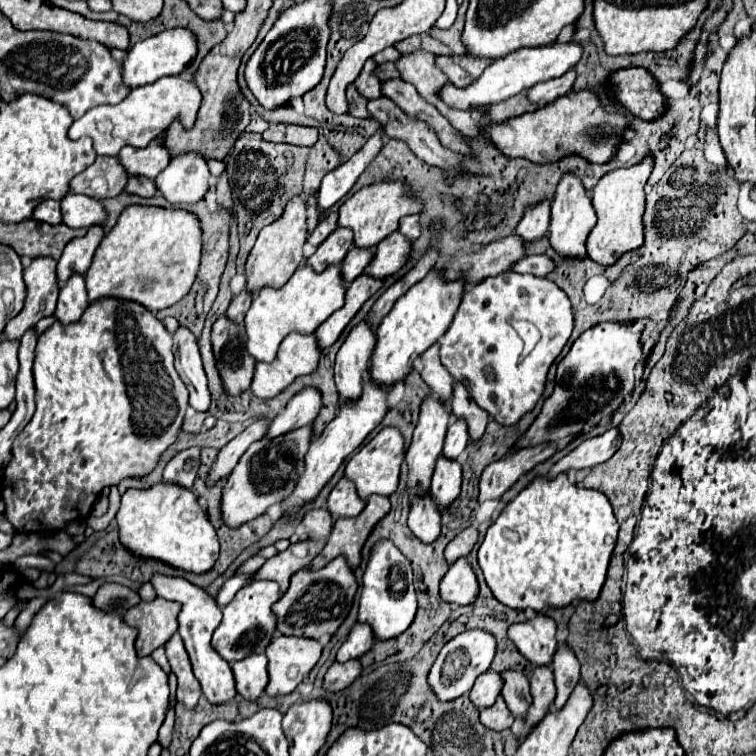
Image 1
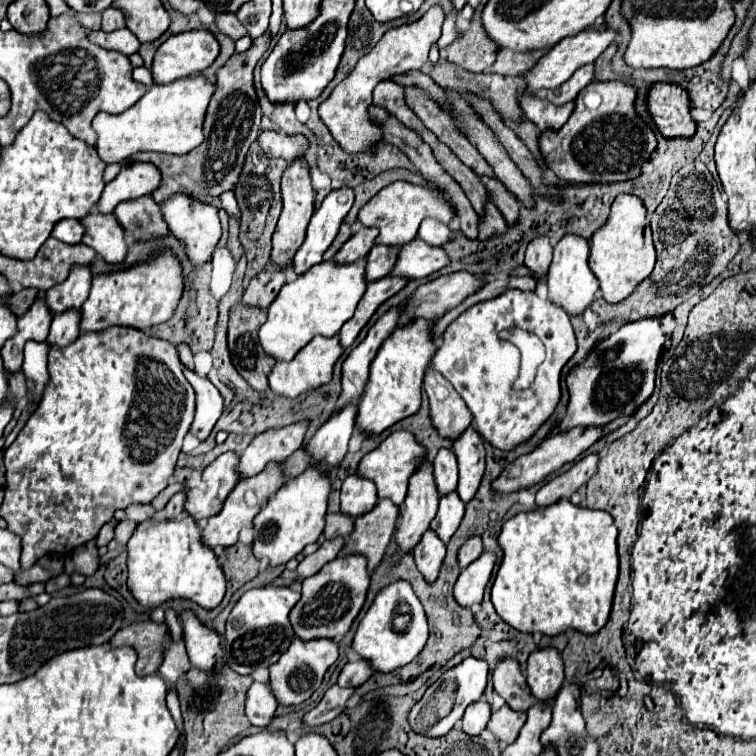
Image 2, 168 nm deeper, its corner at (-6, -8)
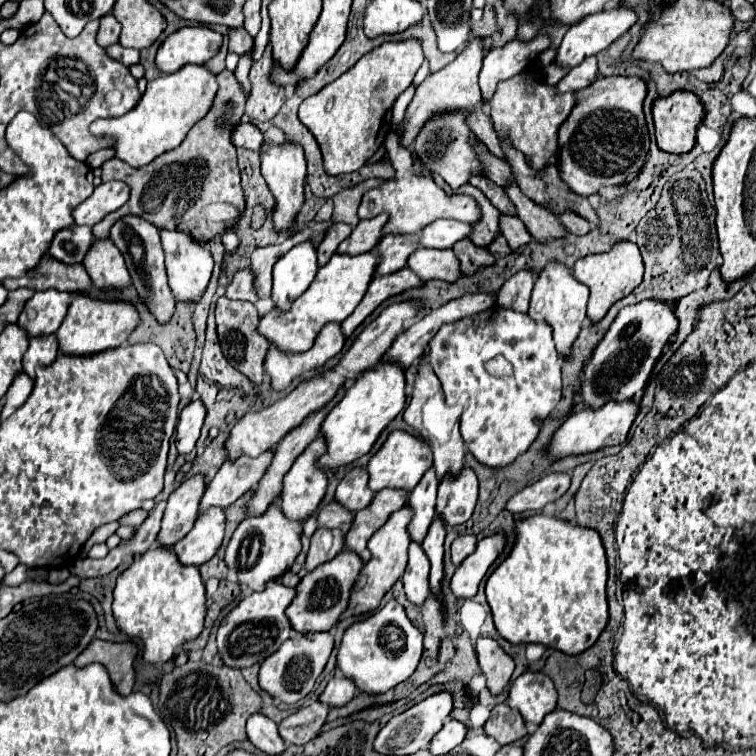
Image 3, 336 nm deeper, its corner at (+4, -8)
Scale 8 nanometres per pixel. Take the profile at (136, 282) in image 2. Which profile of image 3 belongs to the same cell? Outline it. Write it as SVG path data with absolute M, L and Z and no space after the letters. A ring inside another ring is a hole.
M77 294L69 306L69 312L61 324L61 328L55 332L59 340L59 350L73 356L83 354L95 354L101 350L125 346L129 334L139 324L139 312L133 302L123 300L103 300L103 298L91 298L87 294Z

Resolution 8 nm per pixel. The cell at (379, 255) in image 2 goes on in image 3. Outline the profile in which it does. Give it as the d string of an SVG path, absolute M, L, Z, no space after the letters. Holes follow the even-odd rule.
M417 234L383 236L379 240L379 244L375 246L375 250L379 252L379 262L377 262L375 274L377 276L393 274L393 272L401 270L407 264L409 254L413 254L417 250Z

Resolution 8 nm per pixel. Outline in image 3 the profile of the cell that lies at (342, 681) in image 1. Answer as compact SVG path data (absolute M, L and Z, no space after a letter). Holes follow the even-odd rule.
M315 700L307 708L301 708L295 714L287 716L279 724L279 734L285 740L285 744L305 744L313 740L325 724L329 710L331 708L325 708L325 704Z

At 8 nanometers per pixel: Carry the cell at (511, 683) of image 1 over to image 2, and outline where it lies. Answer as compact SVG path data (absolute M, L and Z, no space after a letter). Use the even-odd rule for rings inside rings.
M503 658L493 670L493 686L495 692L515 710L529 710L535 704L535 698L531 696L531 690L527 688L525 676L519 668L519 662L515 658Z

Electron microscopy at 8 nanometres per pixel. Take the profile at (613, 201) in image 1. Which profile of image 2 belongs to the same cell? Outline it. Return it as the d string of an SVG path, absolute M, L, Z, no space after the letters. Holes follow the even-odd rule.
M617 196L615 204L611 206L611 216L601 232L595 232L591 238L591 254L589 254L589 268L597 276L601 284L603 300L609 304L617 304L625 300L637 284L641 284L655 266L655 248L651 240L651 228L647 222L647 214L643 202L635 196Z

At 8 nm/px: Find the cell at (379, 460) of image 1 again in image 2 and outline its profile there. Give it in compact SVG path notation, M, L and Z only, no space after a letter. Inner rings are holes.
M397 430L397 432L393 432L389 438L385 438L379 448L375 448L375 450L369 452L369 454L365 454L365 458L363 458L361 464L359 464L359 472L357 472L357 474L375 482L379 498L389 498L389 500L393 500L393 502L399 506L399 504L403 504L403 500L405 500L405 496L407 496L409 478L411 478L413 472L419 468L423 456L427 456L425 446L419 444L417 438L415 438L411 432L407 432L407 430Z

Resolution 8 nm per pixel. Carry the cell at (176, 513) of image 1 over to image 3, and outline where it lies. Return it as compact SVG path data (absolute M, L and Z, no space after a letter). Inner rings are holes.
M155 546L147 552L133 558L129 568L121 572L115 586L115 600L113 600L113 616L117 620L117 626L131 638L141 640L143 644L143 660L151 664L163 664L169 658L173 658L185 640L193 640L203 630L205 610L207 610L207 594L205 584L201 580L197 566L185 566L179 562L173 548L167 546Z

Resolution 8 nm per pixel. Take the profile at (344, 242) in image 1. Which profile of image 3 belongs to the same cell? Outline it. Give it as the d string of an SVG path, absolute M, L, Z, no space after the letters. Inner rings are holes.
M379 214L375 218L369 218L369 220L361 220L349 238L345 238L339 248L337 248L337 254L347 254L347 256L353 256L353 254L363 254L363 252L369 252L373 250L373 246L377 244L377 240L381 240L381 228L383 224L387 222L387 214Z

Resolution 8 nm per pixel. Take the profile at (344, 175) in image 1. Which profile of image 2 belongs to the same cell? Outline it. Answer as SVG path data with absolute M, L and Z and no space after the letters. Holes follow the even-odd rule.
M341 188L333 190L321 204L321 208L313 214L309 222L309 234L301 248L297 250L291 270L301 276L305 274L311 266L321 264L325 250L331 246L335 240L339 226L347 212L353 206L353 190L351 188Z

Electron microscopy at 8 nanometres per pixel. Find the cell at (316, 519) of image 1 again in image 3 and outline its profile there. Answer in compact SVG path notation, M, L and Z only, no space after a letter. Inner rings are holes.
M331 502L317 514L317 526L319 528L339 528L343 534L347 534L347 526L353 522L353 512L345 510L341 504Z

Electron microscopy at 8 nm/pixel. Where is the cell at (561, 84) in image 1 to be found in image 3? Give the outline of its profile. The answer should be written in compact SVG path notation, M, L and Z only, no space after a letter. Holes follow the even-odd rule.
M595 56L591 58L585 58L579 66L571 68L565 78L561 78L557 84L555 84L555 90L559 94L565 94L565 92L575 92L575 90L581 90L585 86L589 86L593 80L597 78L597 60Z

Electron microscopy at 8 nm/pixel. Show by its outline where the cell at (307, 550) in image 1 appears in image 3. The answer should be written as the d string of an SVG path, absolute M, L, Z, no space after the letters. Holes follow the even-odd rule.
M317 528L311 538L311 548L307 552L305 568L313 572L317 566L333 560L341 548L343 548L343 536L339 534L339 530Z

